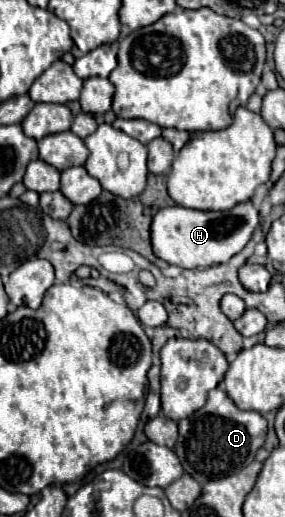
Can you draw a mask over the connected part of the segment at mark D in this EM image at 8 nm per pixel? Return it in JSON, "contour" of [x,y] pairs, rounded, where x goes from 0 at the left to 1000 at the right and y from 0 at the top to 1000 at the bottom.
{"contour":[[[775,749],[733,756],[726,779],[677,803],[628,814],[628,849],[607,865],[649,915],[705,938],[818,919],[895,892],[902,868],[930,857],[937,814],[902,795],[846,795]]]}

